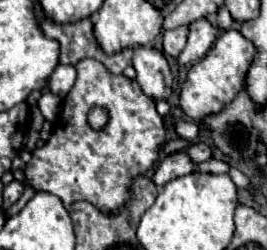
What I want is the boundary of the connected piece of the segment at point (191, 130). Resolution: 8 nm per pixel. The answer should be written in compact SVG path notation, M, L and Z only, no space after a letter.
M180 120L180 122L176 122L176 132L178 132L180 138L192 140L192 138L196 138L196 134L198 134L198 126L196 126L194 122L184 122L184 120Z

